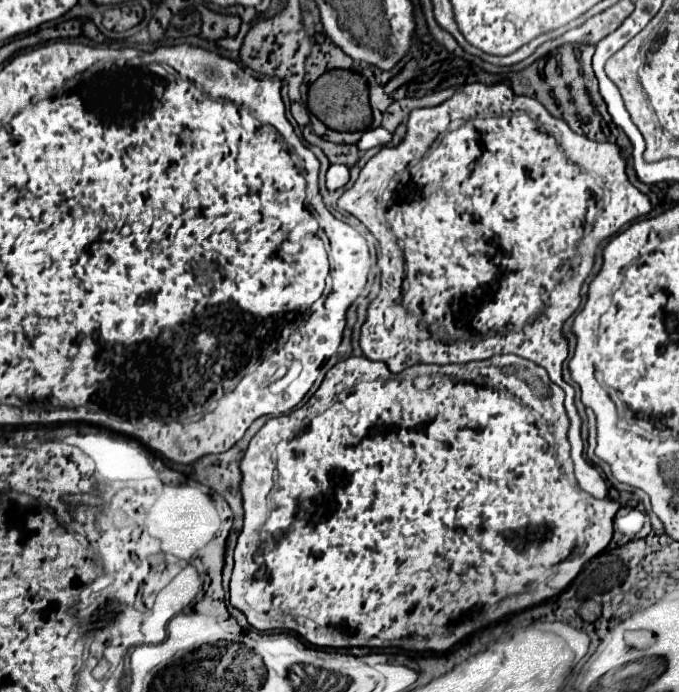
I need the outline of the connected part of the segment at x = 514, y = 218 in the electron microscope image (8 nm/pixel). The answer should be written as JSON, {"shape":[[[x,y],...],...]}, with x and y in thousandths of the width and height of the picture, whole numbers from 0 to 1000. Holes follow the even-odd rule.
{"shape":[[[697,120],[697,123],[676,126],[676,132],[661,146],[655,146],[655,149],[649,149],[644,155],[605,160],[602,175],[599,175],[599,195],[591,204],[591,210],[564,212],[538,238],[538,244],[532,247],[532,253],[529,253],[529,259],[526,259],[523,266],[514,276],[508,276],[496,290],[499,303],[510,305],[520,314],[526,314],[552,340],[552,345],[558,348],[558,357],[561,357],[561,371],[558,371],[558,386],[564,392],[561,397],[561,421],[549,432],[546,444],[542,444],[541,464],[532,473],[532,504],[535,504],[538,516],[546,519],[546,522],[570,525],[570,530],[579,539],[591,539],[596,530],[605,530],[611,525],[644,525],[644,527],[691,525],[691,522],[720,519],[720,516],[736,510],[758,510],[764,516],[773,516],[773,519],[788,522],[791,527],[803,530],[803,536],[809,539],[811,551],[820,553],[832,565],[832,591],[835,591],[835,603],[841,608],[841,617],[835,623],[835,634],[841,640],[841,660],[847,666],[847,689],[850,689],[856,707],[870,712],[876,721],[891,721],[897,710],[894,710],[894,698],[885,689],[885,684],[879,678],[873,678],[873,672],[867,672],[859,663],[856,603],[850,600],[850,591],[844,585],[844,568],[847,565],[826,545],[826,527],[835,519],[835,493],[826,484],[826,473],[829,473],[832,461],[838,461],[847,452],[847,447],[853,444],[853,438],[856,438],[853,421],[856,421],[856,412],[859,412],[859,406],[865,403],[867,392],[873,386],[873,366],[876,366],[879,354],[888,345],[906,340],[918,325],[923,325],[923,322],[929,322],[929,319],[935,319],[941,314],[950,314],[959,305],[959,293],[956,293],[953,282],[938,276],[938,272],[928,264],[920,246],[922,234],[916,227],[913,212],[907,207],[876,207],[876,204],[865,201],[862,195],[847,192],[839,184],[835,184],[832,175],[814,172],[814,168],[794,146],[784,140],[761,140],[761,137],[756,137],[756,132],[750,126],[744,126],[741,120],[723,123],[723,126],[708,123],[708,120]],[[555,288],[558,288],[561,296],[570,296],[567,299],[567,316],[570,316],[570,322],[576,325],[579,334],[570,328],[567,316],[561,316],[561,305],[558,305]],[[594,397],[602,406],[602,421],[596,426],[594,426]]]}

